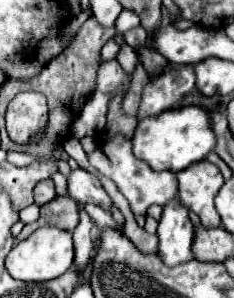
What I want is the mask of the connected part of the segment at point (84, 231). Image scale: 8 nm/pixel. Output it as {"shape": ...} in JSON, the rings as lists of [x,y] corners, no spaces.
{"shape":[[[78,204],[80,210],[80,224],[74,230],[74,250],[76,250],[76,258],[74,258],[74,266],[78,268],[78,272],[82,274],[82,270],[88,266],[88,260],[92,258],[92,250],[94,250],[94,242],[92,242],[92,230],[94,230],[94,222],[92,218],[86,214],[84,204]]]}

